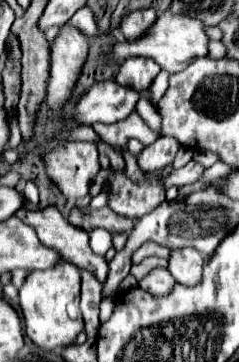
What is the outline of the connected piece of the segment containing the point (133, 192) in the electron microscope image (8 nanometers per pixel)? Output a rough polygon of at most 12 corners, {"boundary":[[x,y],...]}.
{"boundary":[[111,171],[107,205],[143,217],[165,201],[161,179]]}

